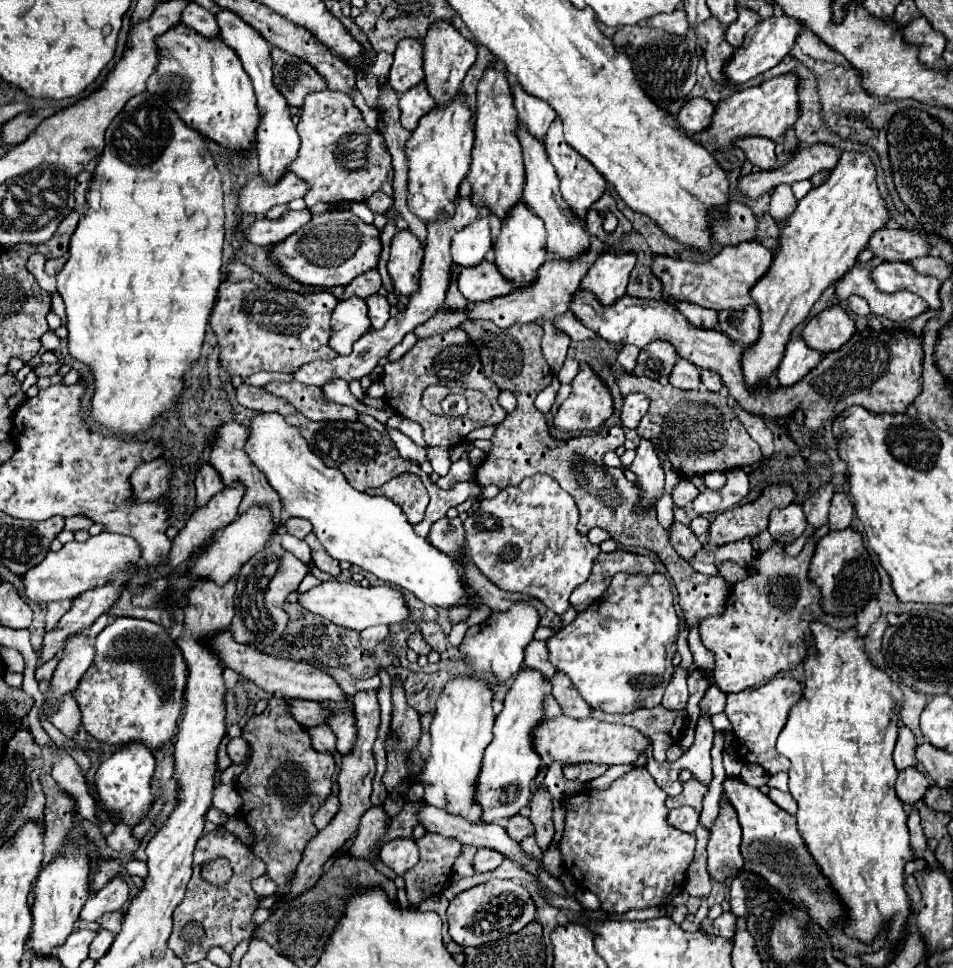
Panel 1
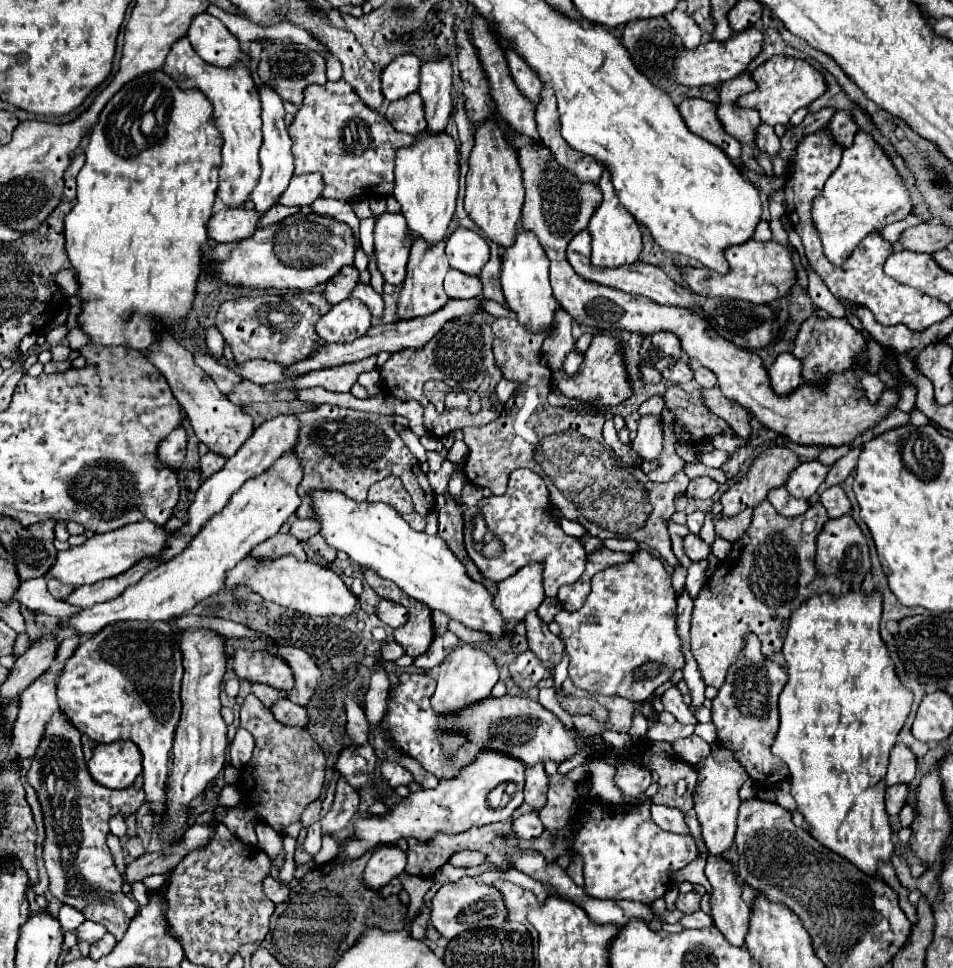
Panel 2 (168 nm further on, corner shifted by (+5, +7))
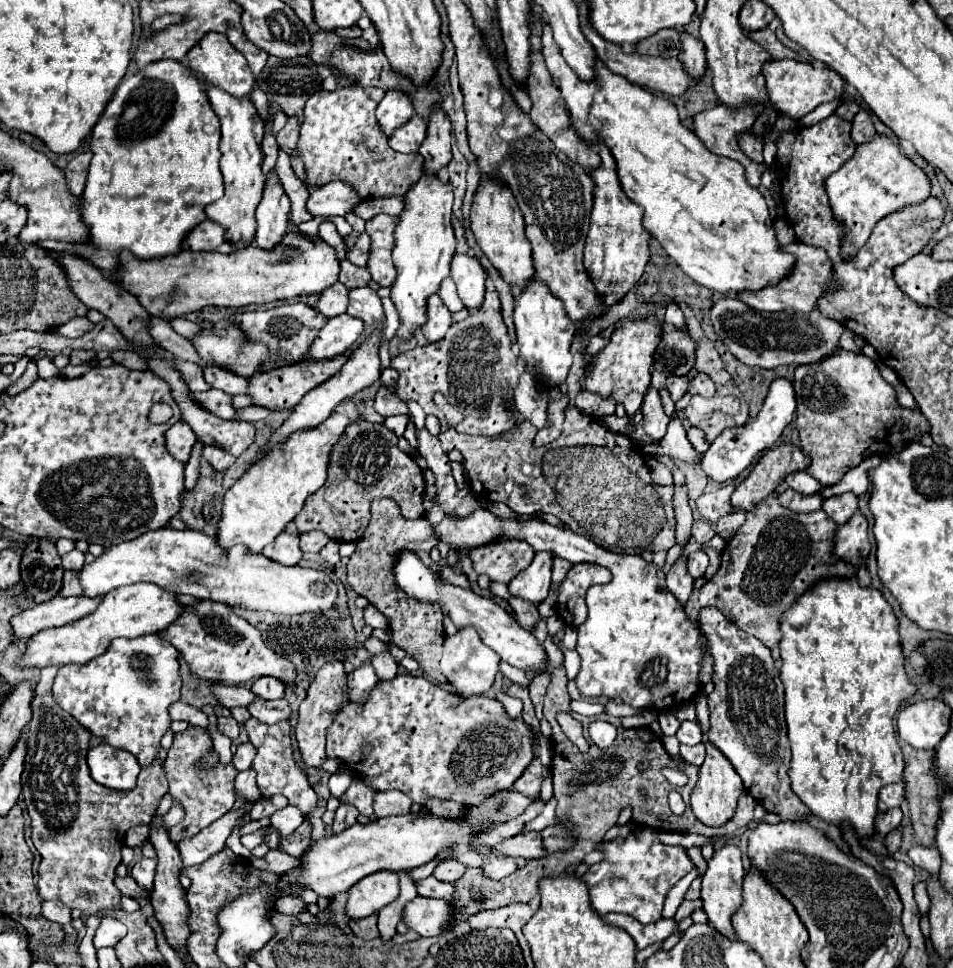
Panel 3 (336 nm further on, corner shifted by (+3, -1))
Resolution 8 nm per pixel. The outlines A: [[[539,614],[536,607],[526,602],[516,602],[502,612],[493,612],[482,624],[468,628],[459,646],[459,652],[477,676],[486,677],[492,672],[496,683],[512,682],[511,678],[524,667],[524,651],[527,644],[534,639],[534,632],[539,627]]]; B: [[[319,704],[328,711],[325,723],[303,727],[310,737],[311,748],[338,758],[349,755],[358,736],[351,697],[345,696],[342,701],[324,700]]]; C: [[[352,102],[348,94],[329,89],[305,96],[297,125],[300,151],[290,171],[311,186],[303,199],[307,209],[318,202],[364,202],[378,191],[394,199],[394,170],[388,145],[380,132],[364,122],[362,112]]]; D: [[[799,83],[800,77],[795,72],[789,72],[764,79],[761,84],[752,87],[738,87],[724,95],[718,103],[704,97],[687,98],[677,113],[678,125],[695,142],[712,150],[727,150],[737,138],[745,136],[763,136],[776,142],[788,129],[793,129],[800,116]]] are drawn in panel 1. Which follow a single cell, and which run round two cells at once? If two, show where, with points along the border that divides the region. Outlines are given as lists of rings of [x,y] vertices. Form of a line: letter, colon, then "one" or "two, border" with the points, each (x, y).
A: one
B: two, border (325, 722), (333, 733), (336, 742), (334, 745), (336, 755)
C: one
D: two, border (715, 103), (715, 109), (709, 126), (691, 136)

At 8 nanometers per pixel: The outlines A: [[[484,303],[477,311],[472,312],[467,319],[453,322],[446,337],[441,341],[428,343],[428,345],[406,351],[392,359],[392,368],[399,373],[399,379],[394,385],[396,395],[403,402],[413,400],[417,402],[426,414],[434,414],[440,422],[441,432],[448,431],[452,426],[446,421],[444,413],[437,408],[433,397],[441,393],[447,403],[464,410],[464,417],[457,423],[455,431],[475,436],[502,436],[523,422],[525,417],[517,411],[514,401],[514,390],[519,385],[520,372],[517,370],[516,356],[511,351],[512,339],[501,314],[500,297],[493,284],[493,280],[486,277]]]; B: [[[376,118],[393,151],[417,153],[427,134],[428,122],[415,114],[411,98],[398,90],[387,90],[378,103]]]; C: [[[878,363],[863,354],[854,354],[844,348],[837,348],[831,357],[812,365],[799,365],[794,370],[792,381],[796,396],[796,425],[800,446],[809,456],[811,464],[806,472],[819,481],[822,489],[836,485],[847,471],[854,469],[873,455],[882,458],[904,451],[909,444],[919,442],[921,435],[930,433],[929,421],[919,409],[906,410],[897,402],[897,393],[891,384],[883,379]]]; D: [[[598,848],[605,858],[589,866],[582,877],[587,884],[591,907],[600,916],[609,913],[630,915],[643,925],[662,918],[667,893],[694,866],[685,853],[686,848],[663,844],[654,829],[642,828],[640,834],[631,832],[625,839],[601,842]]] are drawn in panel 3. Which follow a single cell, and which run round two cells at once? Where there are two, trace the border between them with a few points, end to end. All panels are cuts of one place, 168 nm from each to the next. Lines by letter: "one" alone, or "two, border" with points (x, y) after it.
A: one
B: two, border (414, 113), (409, 120), (390, 135), (390, 138)
C: one
D: one

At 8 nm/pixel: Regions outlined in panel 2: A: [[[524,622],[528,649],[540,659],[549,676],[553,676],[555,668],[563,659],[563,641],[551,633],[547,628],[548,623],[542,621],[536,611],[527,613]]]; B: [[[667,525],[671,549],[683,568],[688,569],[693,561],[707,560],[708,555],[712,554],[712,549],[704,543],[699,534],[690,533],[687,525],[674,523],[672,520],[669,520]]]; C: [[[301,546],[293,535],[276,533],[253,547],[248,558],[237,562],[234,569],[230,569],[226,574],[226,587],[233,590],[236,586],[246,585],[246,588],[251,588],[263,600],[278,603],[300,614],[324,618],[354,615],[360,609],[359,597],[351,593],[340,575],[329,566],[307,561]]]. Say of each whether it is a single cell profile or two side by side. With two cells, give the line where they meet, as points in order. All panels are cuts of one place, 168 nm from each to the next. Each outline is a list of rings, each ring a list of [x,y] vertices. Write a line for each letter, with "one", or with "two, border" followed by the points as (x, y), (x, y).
A: one
B: two, border (689, 532), (683, 538), (682, 546), (683, 551), (692, 561)
C: two, border (248, 558), (265, 559), (290, 554), (298, 560), (306, 560)

